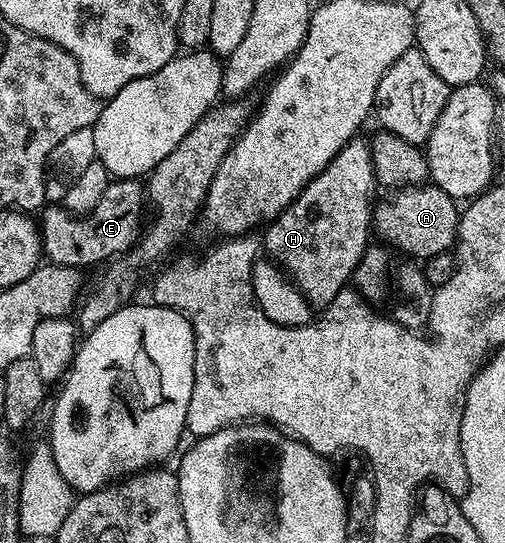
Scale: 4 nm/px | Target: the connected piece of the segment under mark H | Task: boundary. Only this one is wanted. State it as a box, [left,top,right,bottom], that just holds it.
[263,139,379,311]

